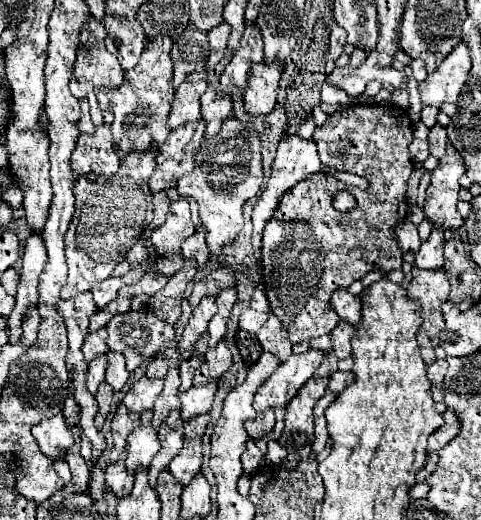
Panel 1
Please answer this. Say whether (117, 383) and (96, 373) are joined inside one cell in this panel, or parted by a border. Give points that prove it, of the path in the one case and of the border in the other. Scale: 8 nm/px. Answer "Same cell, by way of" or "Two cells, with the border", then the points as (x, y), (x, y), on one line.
Two cells, with the border (106, 355), (108, 358), (108, 366), (106, 369), (105, 376), (106, 381)

